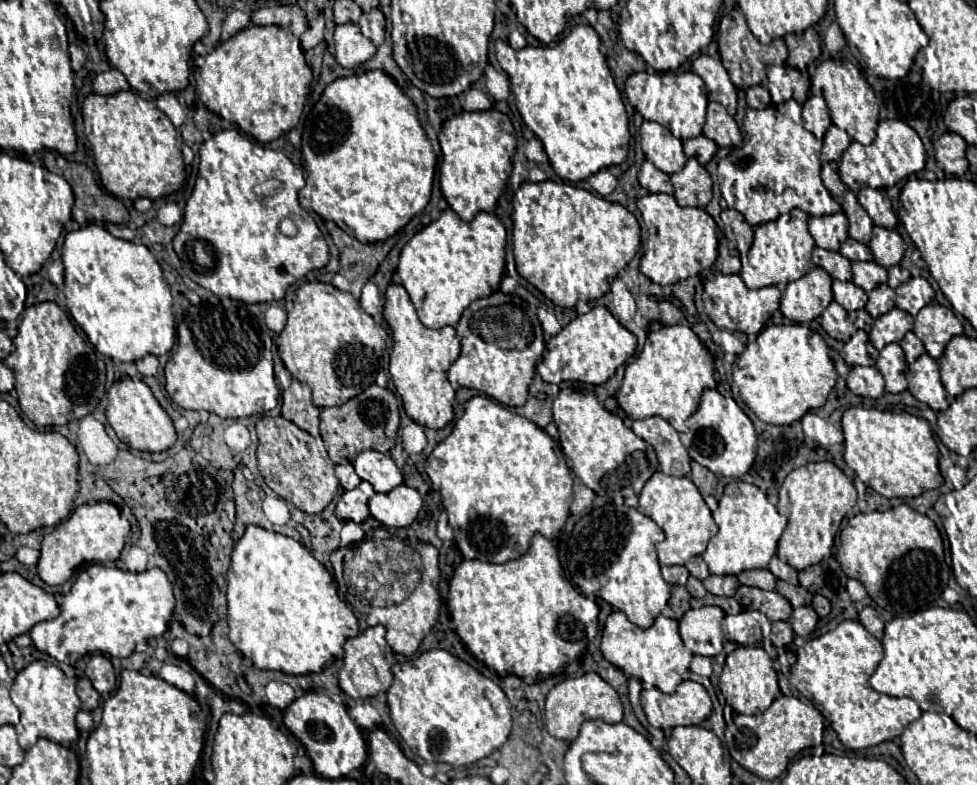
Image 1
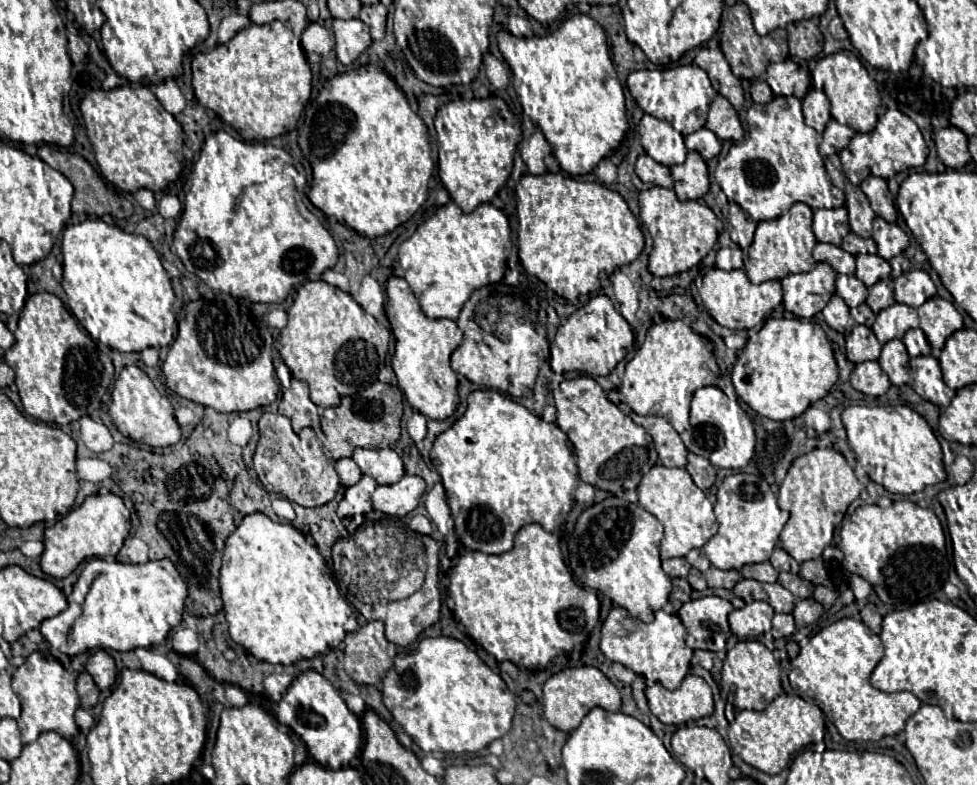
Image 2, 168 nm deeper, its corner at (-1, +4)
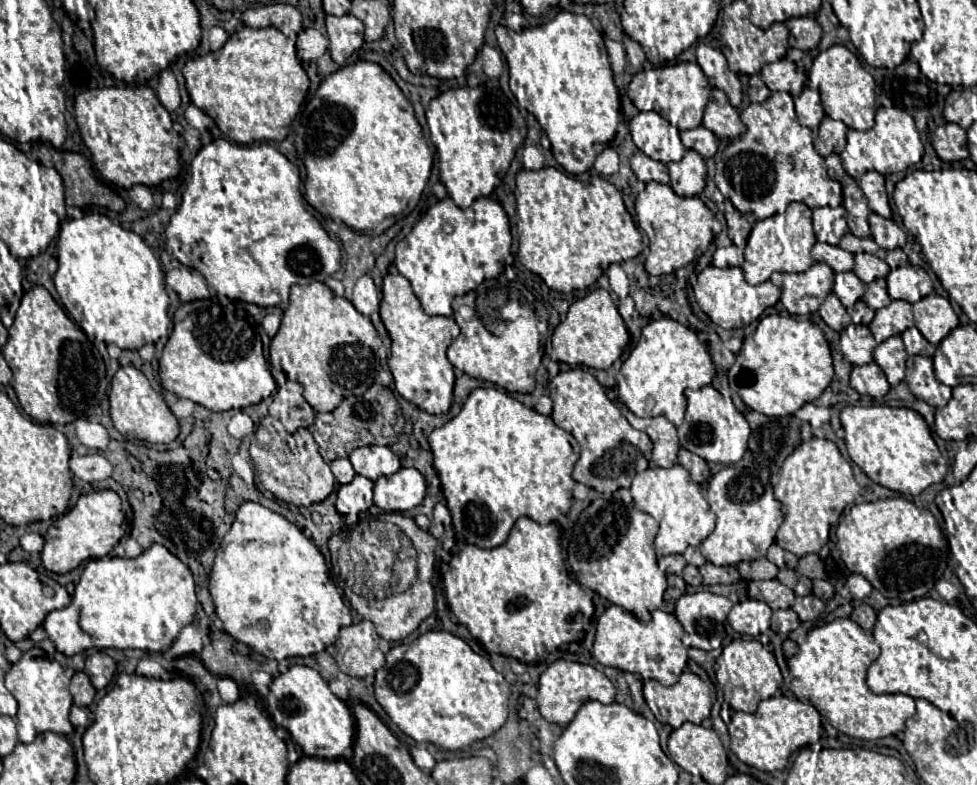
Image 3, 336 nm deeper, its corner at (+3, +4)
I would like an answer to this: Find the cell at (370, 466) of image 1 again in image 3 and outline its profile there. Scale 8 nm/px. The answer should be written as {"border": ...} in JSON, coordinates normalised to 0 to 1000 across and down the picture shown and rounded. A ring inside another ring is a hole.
{"border":[[[376,567],[363,572],[357,580],[357,587],[361,590],[365,605],[372,605],[380,613],[384,613],[390,605],[402,605],[410,595],[406,580],[398,569],[388,569],[388,567]]]}

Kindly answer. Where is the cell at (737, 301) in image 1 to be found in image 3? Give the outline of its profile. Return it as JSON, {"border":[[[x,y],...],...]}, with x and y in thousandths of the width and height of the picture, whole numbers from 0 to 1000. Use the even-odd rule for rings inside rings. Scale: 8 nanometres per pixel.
{"border":[[[726,338],[713,350],[711,383],[728,404],[728,409],[740,419],[765,417],[767,411],[775,409],[785,391],[791,391],[797,383],[797,378],[799,368],[793,366],[789,358],[783,358],[779,363],[767,363],[760,355],[760,345],[756,340],[736,343],[732,338]]]}

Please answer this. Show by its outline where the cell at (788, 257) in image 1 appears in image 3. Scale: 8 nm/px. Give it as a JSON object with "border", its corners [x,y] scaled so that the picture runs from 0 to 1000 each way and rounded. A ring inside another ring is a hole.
{"border":[[[810,259],[799,274],[779,279],[771,287],[765,315],[762,317],[762,335],[758,338],[765,361],[777,363],[789,353],[791,345],[820,348],[832,338],[830,315],[834,312],[834,297],[830,289],[830,266],[824,259]]]}

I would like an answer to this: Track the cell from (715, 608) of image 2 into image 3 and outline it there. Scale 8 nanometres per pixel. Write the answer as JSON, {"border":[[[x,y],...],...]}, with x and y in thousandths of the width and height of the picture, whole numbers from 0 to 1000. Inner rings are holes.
{"border":[[[701,755],[695,761],[691,786],[701,801],[701,819],[713,827],[734,827],[742,814],[742,789],[750,768],[732,755]]]}

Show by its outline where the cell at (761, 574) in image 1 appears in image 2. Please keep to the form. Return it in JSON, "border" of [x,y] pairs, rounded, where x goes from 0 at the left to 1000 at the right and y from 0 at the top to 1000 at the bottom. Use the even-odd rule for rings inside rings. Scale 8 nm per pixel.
{"border":[[[777,717],[777,720],[763,720],[758,725],[758,732],[763,738],[773,738],[779,743],[793,743],[797,730],[789,722],[789,717]]]}

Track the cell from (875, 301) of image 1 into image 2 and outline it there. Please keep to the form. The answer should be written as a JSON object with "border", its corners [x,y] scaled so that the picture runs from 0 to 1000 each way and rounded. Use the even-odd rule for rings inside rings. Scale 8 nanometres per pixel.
{"border":[[[904,355],[898,363],[889,366],[887,389],[894,394],[894,399],[900,399],[902,394],[908,394],[916,386],[914,378],[914,355]]]}

